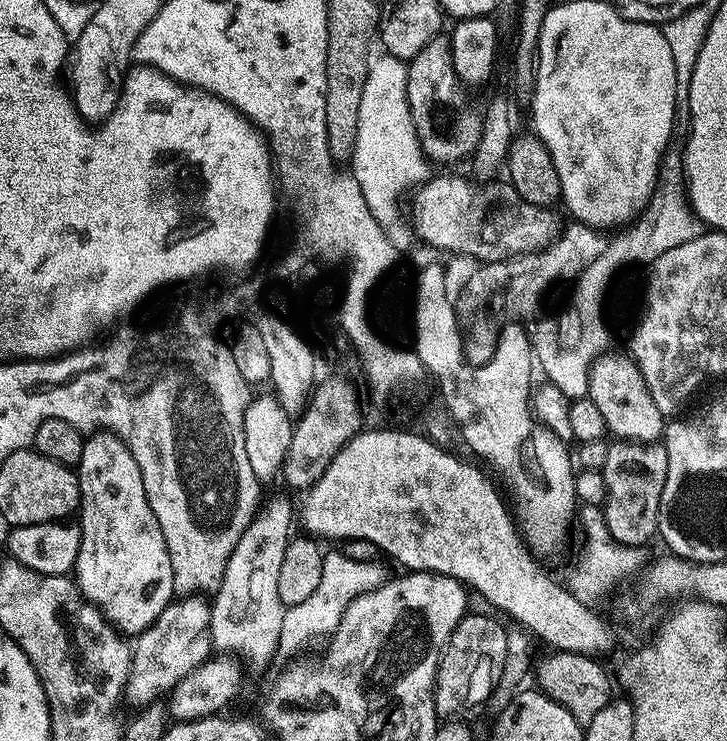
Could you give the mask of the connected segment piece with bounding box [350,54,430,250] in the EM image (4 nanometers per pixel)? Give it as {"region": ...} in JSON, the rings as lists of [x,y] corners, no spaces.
{"region":[[[380,54],[380,57],[373,57],[369,61],[368,77],[366,78],[366,90],[362,90],[362,106],[358,110],[358,142],[354,146],[354,154],[350,161],[351,179],[362,186],[362,195],[366,198],[366,206],[370,206],[370,214],[384,228],[384,233],[391,238],[397,249],[404,250],[414,241],[412,230],[404,223],[396,224],[400,218],[396,202],[400,194],[413,186],[419,186],[429,179],[429,161],[420,149],[420,143],[414,130],[414,122],[410,114],[410,102],[408,101],[408,67],[405,61],[396,59],[387,54]]]}

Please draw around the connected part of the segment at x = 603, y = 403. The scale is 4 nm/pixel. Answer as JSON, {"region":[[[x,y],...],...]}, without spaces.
{"region":[[[605,354],[593,364],[587,399],[598,406],[602,418],[606,418],[609,433],[617,441],[651,445],[663,437],[666,418],[660,413],[658,406],[654,406],[654,398],[650,398],[650,390],[631,355],[612,355]]]}

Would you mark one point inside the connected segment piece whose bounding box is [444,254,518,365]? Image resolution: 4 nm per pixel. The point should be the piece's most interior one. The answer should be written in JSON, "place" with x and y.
{"place":[471,283]}

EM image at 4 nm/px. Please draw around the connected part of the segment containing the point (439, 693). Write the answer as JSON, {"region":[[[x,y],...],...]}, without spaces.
{"region":[[[475,610],[469,611],[450,634],[448,645],[440,655],[440,665],[436,671],[436,714],[441,721],[455,721],[464,718],[467,712],[475,710],[493,695],[500,673],[508,657],[507,627],[503,628],[497,617],[483,616]]]}

